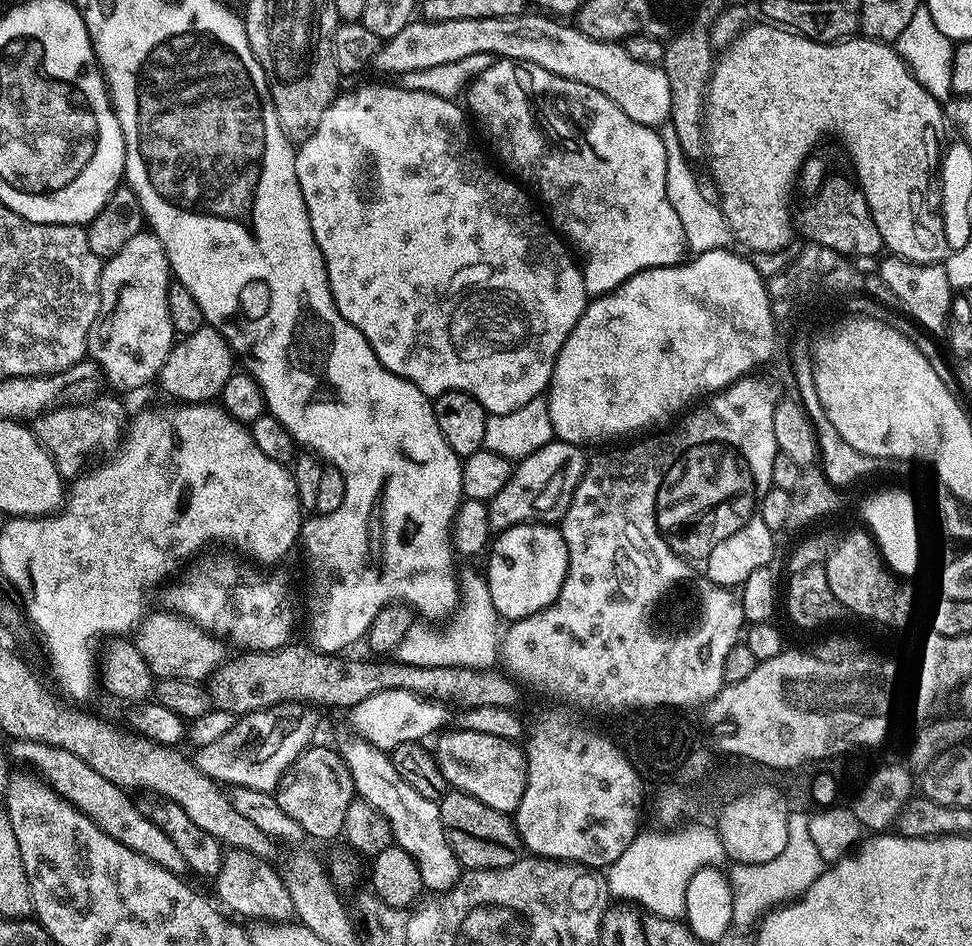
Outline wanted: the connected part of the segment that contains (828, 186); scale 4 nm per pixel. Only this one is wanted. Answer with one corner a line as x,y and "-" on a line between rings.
815,158
809,159
802,168
802,180
804,176
804,205
794,212
794,228
805,236
807,243
820,244
829,247
847,258
854,256
876,256
881,255
884,243
882,234
878,234
878,226
874,226
874,218
870,214
870,206
864,197
864,191
859,183
851,175
844,172
828,172
824,164
819,164

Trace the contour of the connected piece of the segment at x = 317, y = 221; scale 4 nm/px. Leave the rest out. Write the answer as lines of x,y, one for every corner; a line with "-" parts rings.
368,84
365,88
356,88
353,92
346,93
345,96
344,93
337,95
336,99
332,101
332,105
326,110
326,114
322,114
322,122
318,122
314,134
310,134
310,138
306,138
306,142
296,148
298,186
302,190
302,198
306,202
310,226
314,230
314,238
324,255
324,265
328,271
328,281
332,287
334,302
338,306
342,318
346,318
346,322
354,325
364,335
366,342
370,342
370,346
374,350
376,357
382,362
382,366
386,366
386,370
406,378
414,386
418,386
418,390
422,390
422,394
426,394
430,398
441,396
443,392
465,392
473,396
484,407
485,412
491,415
510,414
510,410
518,410
518,406
526,406
526,402
530,402
534,397
545,395
546,389
552,382
552,371
556,365
556,355
562,350
570,330
574,330
578,318
582,318
584,307
588,305
590,297
584,285
584,274
581,265
577,261
576,264
572,261
573,253
570,251
569,245
561,239
556,229
545,219
539,207
536,209
526,203
525,189
515,179
509,178
507,175
504,177
502,173
495,172
492,168
487,168
476,157
476,148
468,141
468,132
464,129
465,109
463,107
460,109
455,102
455,99
446,96
439,96
436,93
423,92
422,90
406,89
396,84
395,86
392,84

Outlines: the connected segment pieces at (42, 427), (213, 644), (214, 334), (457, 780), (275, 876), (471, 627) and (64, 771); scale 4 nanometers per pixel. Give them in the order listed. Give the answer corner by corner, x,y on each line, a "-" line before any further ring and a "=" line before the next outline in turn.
101,394
86,404
65,406
56,408
52,412
44,412
31,421
30,427
36,433
36,439
40,441
42,447
52,455
60,475
65,478
75,478
81,475
80,463
87,456
92,456
95,452
111,453
121,443
129,420
130,412
124,409
122,401
=
151,611
136,628
138,636
135,635
134,643
152,669
153,677
201,682
209,679
227,661
227,643
221,637
205,631
200,625
194,624
185,617
168,612
=
205,326
194,330
194,334
177,339
173,343
170,354
162,366
158,377
158,385
169,396
169,401
182,404
206,404
215,401
220,395
222,386
226,386
226,378
234,371
234,353
225,342
218,329
=
469,728
450,730
450,786
457,792
465,792
486,806
494,806
499,812
515,813
526,788
528,761
519,743
503,740
494,734
482,734
=
233,848
223,853
221,870
214,877
219,903
229,913
240,916
256,916
260,922
288,922
293,919
292,899
288,886
283,884
279,871
262,857
256,857
246,849
=
468,572
459,577
458,583
460,585
460,602
459,605
454,613
454,615
443,625
445,626
444,629
441,630
441,632
435,632
434,629
435,627
432,626
424,626
428,628
420,628
420,626
414,626
413,628
408,631
406,634
406,638
402,638
402,642
397,646
395,650
395,655
398,657
398,660
402,663
408,663
408,664
413,664
414,666
418,667
472,667
472,668
486,668
486,669
491,669
493,665
496,663
496,656
497,660
498,657
501,655
502,652
502,644
501,641
498,639
498,632
496,636
496,623
498,623
498,617
496,614
496,611
494,610
494,602
490,598
490,590
488,589
488,581
485,579
483,575
480,576
476,572
=
20,740
13,743
10,756
13,761
25,760
32,764
31,771
45,784
53,788
63,800
69,800
86,818
90,818
106,834
115,841
122,842
128,849
142,854
148,860
154,861
164,869
182,876
189,871
187,860
177,848
174,841
156,824
155,819
148,818
140,812
135,802
125,789
110,782
108,778
98,774
93,766
87,765
77,754
72,754
64,748
41,744
38,741

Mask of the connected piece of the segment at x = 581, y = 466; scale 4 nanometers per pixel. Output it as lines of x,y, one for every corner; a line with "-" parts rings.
553,439
552,443
534,450
513,467
510,478
494,498
487,501
488,517
493,529
512,528
515,524
550,524
563,520
570,498
584,477
586,455
583,447

